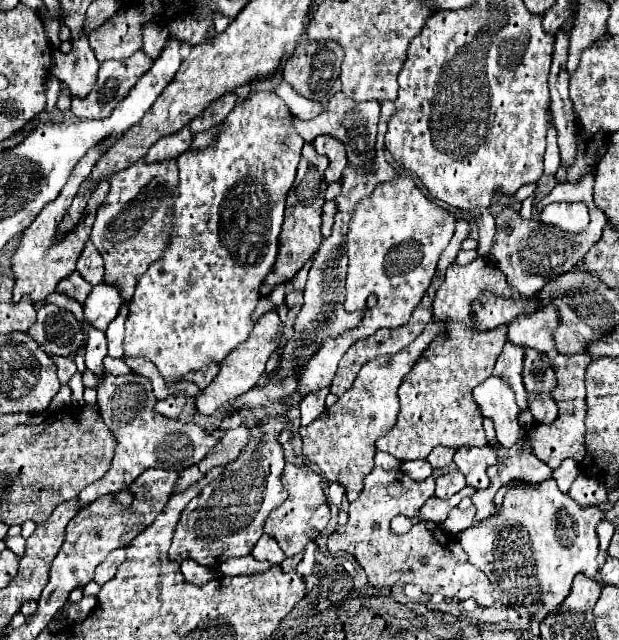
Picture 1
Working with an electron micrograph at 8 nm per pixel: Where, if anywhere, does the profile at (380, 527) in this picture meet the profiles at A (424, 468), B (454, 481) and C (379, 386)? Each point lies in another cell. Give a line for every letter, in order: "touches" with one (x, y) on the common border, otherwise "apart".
A: touches (412, 477)
B: touches (434, 486)
C: touches (363, 485)

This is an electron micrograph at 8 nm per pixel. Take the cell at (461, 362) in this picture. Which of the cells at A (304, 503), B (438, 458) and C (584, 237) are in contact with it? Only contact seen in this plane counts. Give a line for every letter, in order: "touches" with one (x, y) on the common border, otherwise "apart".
A: apart
B: touches (439, 446)
C: touches (501, 271)

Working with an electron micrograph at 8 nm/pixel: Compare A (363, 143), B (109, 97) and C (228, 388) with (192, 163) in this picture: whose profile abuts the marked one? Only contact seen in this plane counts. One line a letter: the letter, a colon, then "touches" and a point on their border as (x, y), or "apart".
A: touches (297, 130)
B: apart
C: touches (239, 344)

